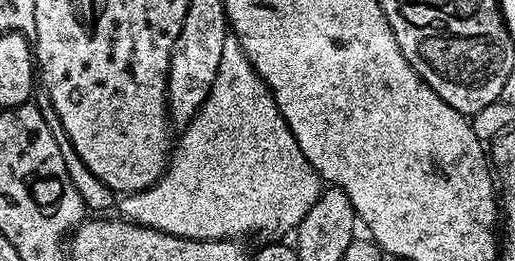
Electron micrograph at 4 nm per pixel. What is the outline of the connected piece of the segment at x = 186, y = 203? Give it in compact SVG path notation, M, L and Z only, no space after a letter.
M233 34L227 35L224 42L224 54L220 58L220 70L216 70L216 82L212 82L212 90L208 94L208 98L202 103L200 111L191 118L189 124L181 129L181 132L182 137L179 140L177 137L162 177L151 188L145 188L142 192L131 192L123 195L117 201L116 212L121 219L127 220L139 228L151 228L154 231L163 232L165 236L179 236L181 240L234 242L242 238L238 236L246 236L249 232L263 232L266 238L274 238L277 237L274 236L277 232L293 233L297 229L298 223L304 218L304 214L308 214L308 210L312 210L312 206L324 191L324 184L318 171L308 162L308 158L302 156L300 146L296 146L296 138L288 130L288 126L274 101L274 95L270 92L270 87L260 78L260 74L256 74L252 62L248 62L240 42Z

